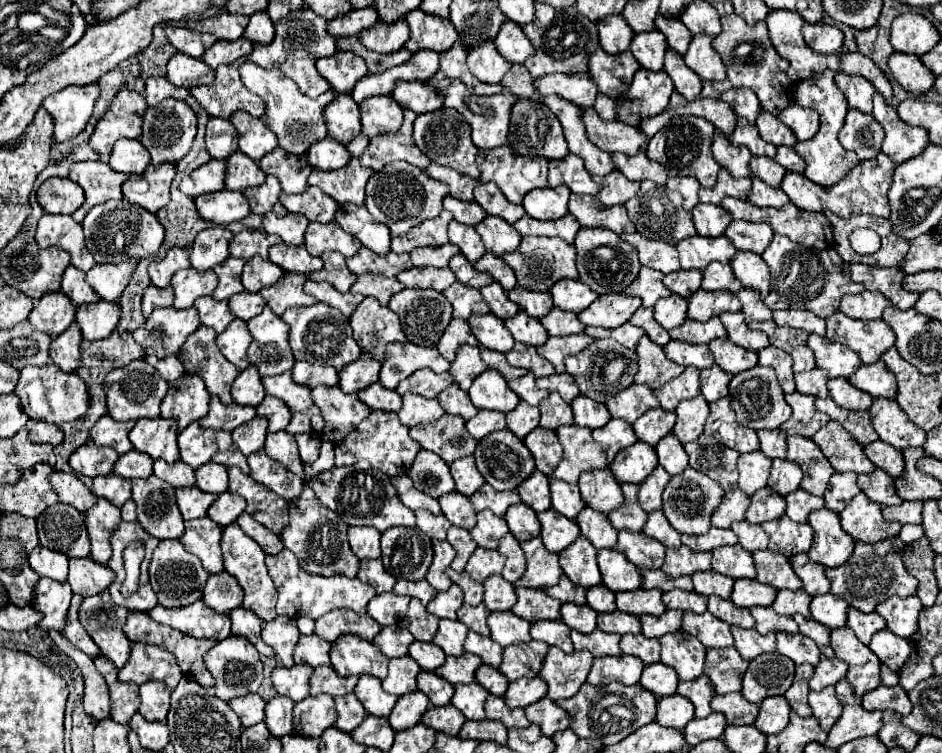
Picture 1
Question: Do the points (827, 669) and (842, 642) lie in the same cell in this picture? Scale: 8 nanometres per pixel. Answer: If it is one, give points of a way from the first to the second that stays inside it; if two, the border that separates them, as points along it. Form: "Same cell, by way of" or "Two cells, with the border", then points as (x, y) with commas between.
Two cells, with the border (835, 657), (839, 658), (840, 660), (843, 660), (844, 662), (846, 662), (846, 664), (848, 664), (848, 671), (846, 672), (845, 679)

